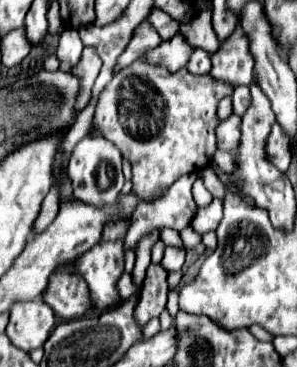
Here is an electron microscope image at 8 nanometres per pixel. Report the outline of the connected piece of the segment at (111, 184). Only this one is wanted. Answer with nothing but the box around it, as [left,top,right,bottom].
[67,135,125,207]

